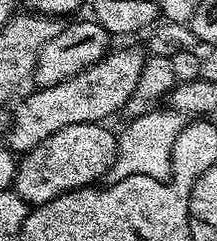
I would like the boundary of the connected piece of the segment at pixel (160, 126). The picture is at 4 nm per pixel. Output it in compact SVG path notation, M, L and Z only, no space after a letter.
M156 107L145 114L134 116L118 132L116 159L102 182L117 184L129 176L149 176L161 182L168 182L173 173L173 149L175 141L187 126L187 117L172 107Z

